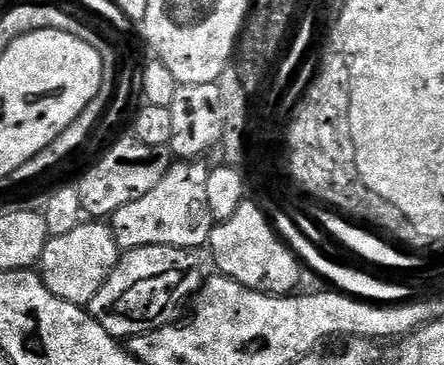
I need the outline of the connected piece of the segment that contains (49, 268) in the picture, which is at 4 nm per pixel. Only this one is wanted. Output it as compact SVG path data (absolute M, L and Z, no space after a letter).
M83 221L61 237L51 237L41 254L39 274L51 293L77 306L86 306L113 272L121 256L112 228L101 221Z

